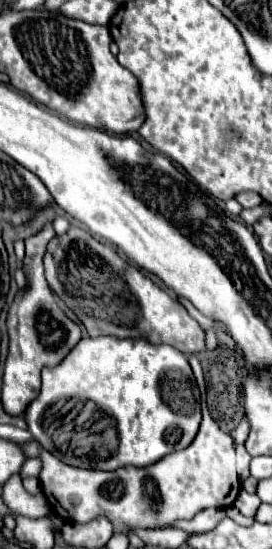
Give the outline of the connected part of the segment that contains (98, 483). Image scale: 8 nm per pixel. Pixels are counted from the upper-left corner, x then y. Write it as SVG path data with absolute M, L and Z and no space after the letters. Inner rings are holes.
M191 355L189 364L200 390L202 410L198 435L190 447L174 451L150 467L122 467L116 471L70 467L48 451L42 451L40 483L46 499L52 501L52 511L72 523L88 523L94 517L104 515L114 523L114 533L128 533L128 527L168 527L178 519L192 519L202 509L222 509L236 501L240 483L236 475L234 439L224 433L208 413L201 363Z

